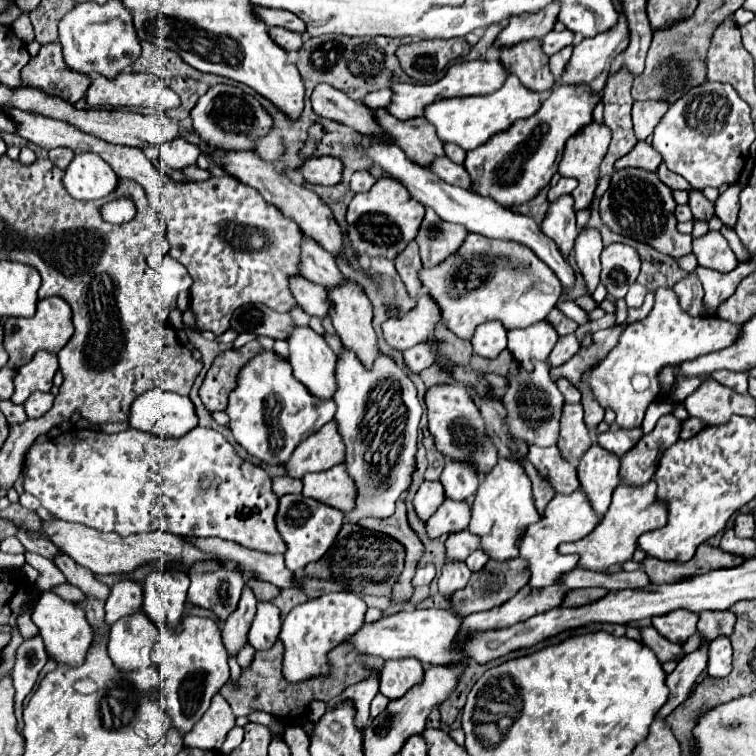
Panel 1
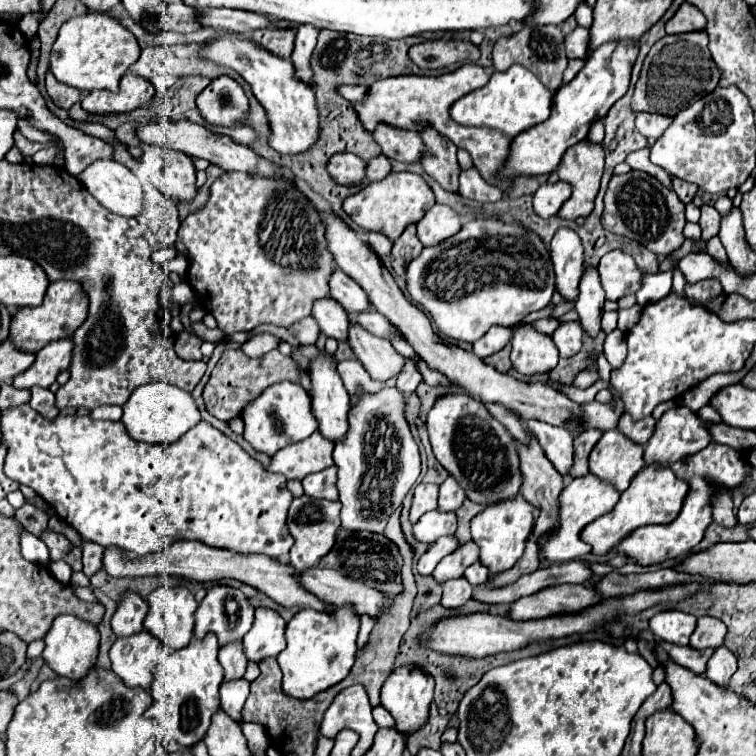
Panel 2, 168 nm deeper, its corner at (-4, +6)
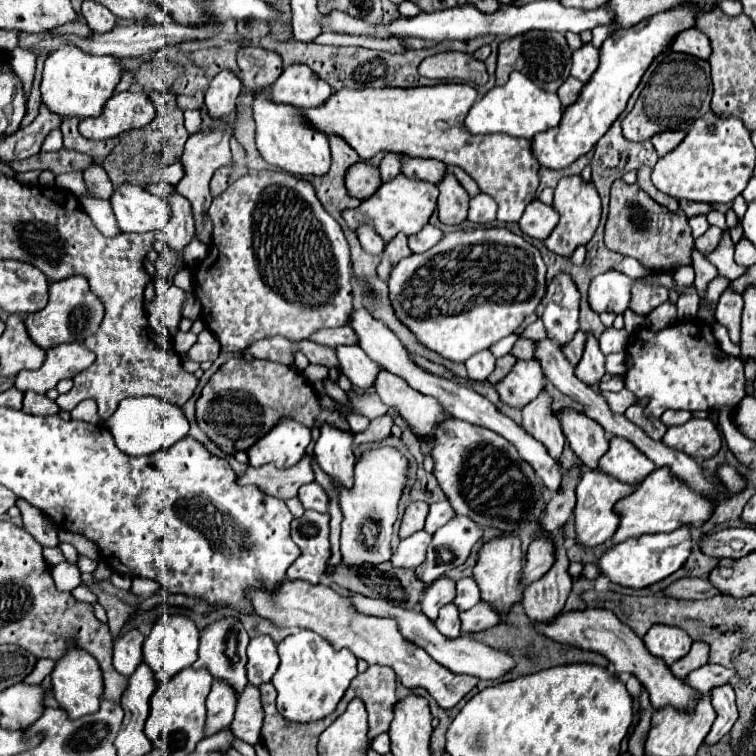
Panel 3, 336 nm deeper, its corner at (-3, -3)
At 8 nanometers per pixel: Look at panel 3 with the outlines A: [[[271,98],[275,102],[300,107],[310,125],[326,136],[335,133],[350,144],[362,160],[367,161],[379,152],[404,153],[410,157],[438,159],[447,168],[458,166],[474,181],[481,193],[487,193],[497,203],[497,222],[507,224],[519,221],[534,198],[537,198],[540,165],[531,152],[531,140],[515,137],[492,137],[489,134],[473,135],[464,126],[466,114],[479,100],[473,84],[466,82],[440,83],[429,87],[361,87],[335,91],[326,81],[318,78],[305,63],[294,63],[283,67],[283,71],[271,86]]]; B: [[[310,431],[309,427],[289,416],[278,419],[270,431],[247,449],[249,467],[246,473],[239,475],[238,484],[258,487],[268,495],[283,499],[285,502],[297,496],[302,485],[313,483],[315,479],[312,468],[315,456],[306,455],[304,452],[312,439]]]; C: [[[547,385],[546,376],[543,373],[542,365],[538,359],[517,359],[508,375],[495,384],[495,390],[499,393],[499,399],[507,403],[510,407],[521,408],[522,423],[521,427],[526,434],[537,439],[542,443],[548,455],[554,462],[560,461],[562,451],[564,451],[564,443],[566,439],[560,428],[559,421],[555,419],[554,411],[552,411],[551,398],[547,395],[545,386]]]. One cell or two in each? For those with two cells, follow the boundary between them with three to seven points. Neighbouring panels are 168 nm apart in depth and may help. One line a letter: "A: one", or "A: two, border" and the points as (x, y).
A: two, border (335, 91), (321, 105), (302, 109)
B: two, border (304, 453), (294, 464), (286, 467), (279, 467), (273, 462), (260, 466), (249, 466)
C: two, border (544, 390), (533, 399), (521, 408)

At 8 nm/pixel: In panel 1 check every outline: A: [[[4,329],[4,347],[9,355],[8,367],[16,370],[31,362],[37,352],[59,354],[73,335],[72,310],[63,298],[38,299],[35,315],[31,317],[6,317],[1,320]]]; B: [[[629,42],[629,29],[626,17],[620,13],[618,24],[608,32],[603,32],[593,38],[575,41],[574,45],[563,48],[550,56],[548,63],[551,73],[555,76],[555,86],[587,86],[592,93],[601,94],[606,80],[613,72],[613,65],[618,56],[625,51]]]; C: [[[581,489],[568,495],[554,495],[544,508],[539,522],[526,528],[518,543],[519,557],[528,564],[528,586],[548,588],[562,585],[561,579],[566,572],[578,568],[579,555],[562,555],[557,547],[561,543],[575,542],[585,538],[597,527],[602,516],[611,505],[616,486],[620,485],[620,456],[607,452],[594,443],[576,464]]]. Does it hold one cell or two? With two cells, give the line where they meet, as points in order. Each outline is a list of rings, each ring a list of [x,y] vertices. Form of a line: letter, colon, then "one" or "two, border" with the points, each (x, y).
A: one
B: two, border (574, 45), (570, 57), (557, 79)
C: two, border (579, 490), (588, 499), (590, 507), (601, 517)

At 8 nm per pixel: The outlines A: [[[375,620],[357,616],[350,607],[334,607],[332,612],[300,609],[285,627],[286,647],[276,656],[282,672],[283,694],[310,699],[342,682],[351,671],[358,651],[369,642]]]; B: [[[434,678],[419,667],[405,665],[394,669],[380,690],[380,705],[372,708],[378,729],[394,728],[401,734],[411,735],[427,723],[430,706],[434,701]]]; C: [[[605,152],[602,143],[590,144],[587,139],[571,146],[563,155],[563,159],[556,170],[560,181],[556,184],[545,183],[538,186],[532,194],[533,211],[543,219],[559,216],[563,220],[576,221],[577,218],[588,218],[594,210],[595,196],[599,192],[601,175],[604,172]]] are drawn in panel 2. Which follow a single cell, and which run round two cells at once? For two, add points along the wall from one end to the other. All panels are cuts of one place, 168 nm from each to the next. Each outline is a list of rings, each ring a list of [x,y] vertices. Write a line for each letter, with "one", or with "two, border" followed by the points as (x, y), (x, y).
A: two, border (359, 617), (355, 642), (357, 651)
B: two, border (380, 705), (392, 717), (395, 726)
C: two, border (560, 181), (565, 181), (571, 190), (570, 195), (560, 206), (557, 213)

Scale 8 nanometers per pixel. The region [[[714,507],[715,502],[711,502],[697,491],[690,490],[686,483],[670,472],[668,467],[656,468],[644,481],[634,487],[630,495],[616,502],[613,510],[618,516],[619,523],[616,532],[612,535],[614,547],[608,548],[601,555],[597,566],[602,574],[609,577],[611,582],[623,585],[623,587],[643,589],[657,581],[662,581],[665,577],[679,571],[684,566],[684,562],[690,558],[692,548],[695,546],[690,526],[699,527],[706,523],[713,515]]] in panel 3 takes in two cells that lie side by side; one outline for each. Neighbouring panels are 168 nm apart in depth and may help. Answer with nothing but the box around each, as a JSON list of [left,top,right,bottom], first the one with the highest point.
[[612,467,715,544],[597,526,695,589]]

